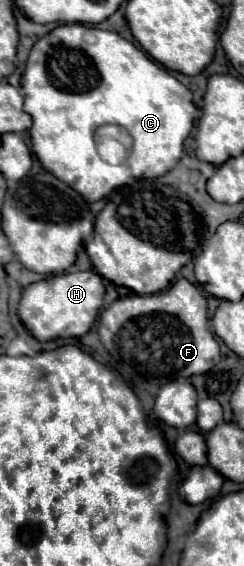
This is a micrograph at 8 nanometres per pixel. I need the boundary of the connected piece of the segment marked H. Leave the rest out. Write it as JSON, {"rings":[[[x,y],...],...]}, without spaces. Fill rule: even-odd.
{"rings":[[[76,271],[49,276],[28,285],[22,291],[18,315],[24,327],[38,341],[50,341],[56,337],[82,337],[92,329],[103,306],[104,294],[102,277],[94,271]]]}

